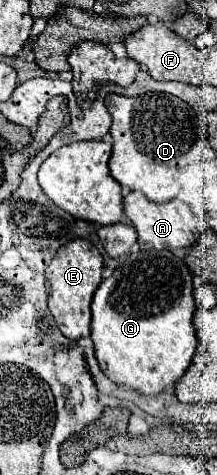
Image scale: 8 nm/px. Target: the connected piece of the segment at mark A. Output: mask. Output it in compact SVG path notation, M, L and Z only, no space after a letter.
M131 191L125 199L125 215L131 219L137 235L139 235L139 245L141 249L187 249L191 247L197 237L195 237L195 229L197 229L197 215L191 211L191 207L183 201L167 201L167 203L153 203L149 201L145 195L141 195L141 191Z

